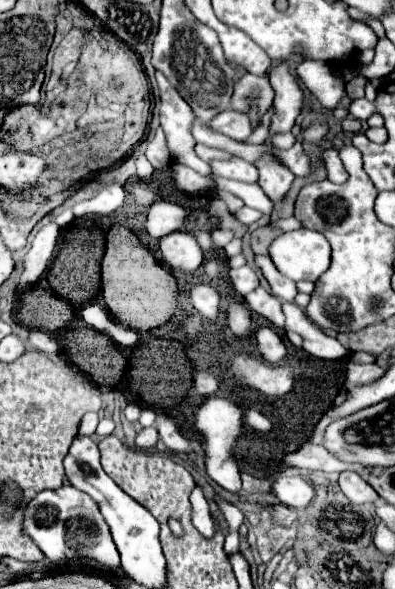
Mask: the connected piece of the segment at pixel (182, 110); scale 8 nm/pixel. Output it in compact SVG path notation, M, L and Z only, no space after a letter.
M156 71L156 81L160 89L160 125L168 139L172 159L196 171L204 169L202 159L194 151L194 137L190 135L190 123L194 123L190 105L180 97L180 93L160 71Z

